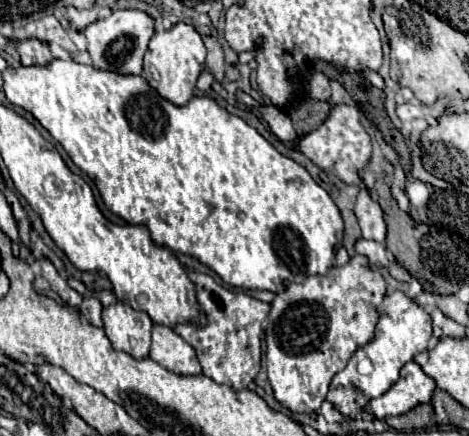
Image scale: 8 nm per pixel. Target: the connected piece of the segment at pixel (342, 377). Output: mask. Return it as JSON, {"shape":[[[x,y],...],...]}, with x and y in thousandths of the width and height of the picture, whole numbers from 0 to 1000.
{"shape":[[[859,670],[829,674],[808,702],[800,771],[748,819],[748,837],[759,839],[759,849],[740,849],[740,839],[723,849],[706,867],[693,917],[723,940],[727,963],[753,963],[761,959],[765,945],[787,945],[787,922],[821,904],[846,876],[855,839],[864,839],[893,807],[906,807],[915,798],[915,775],[919,775],[919,725]]]}

